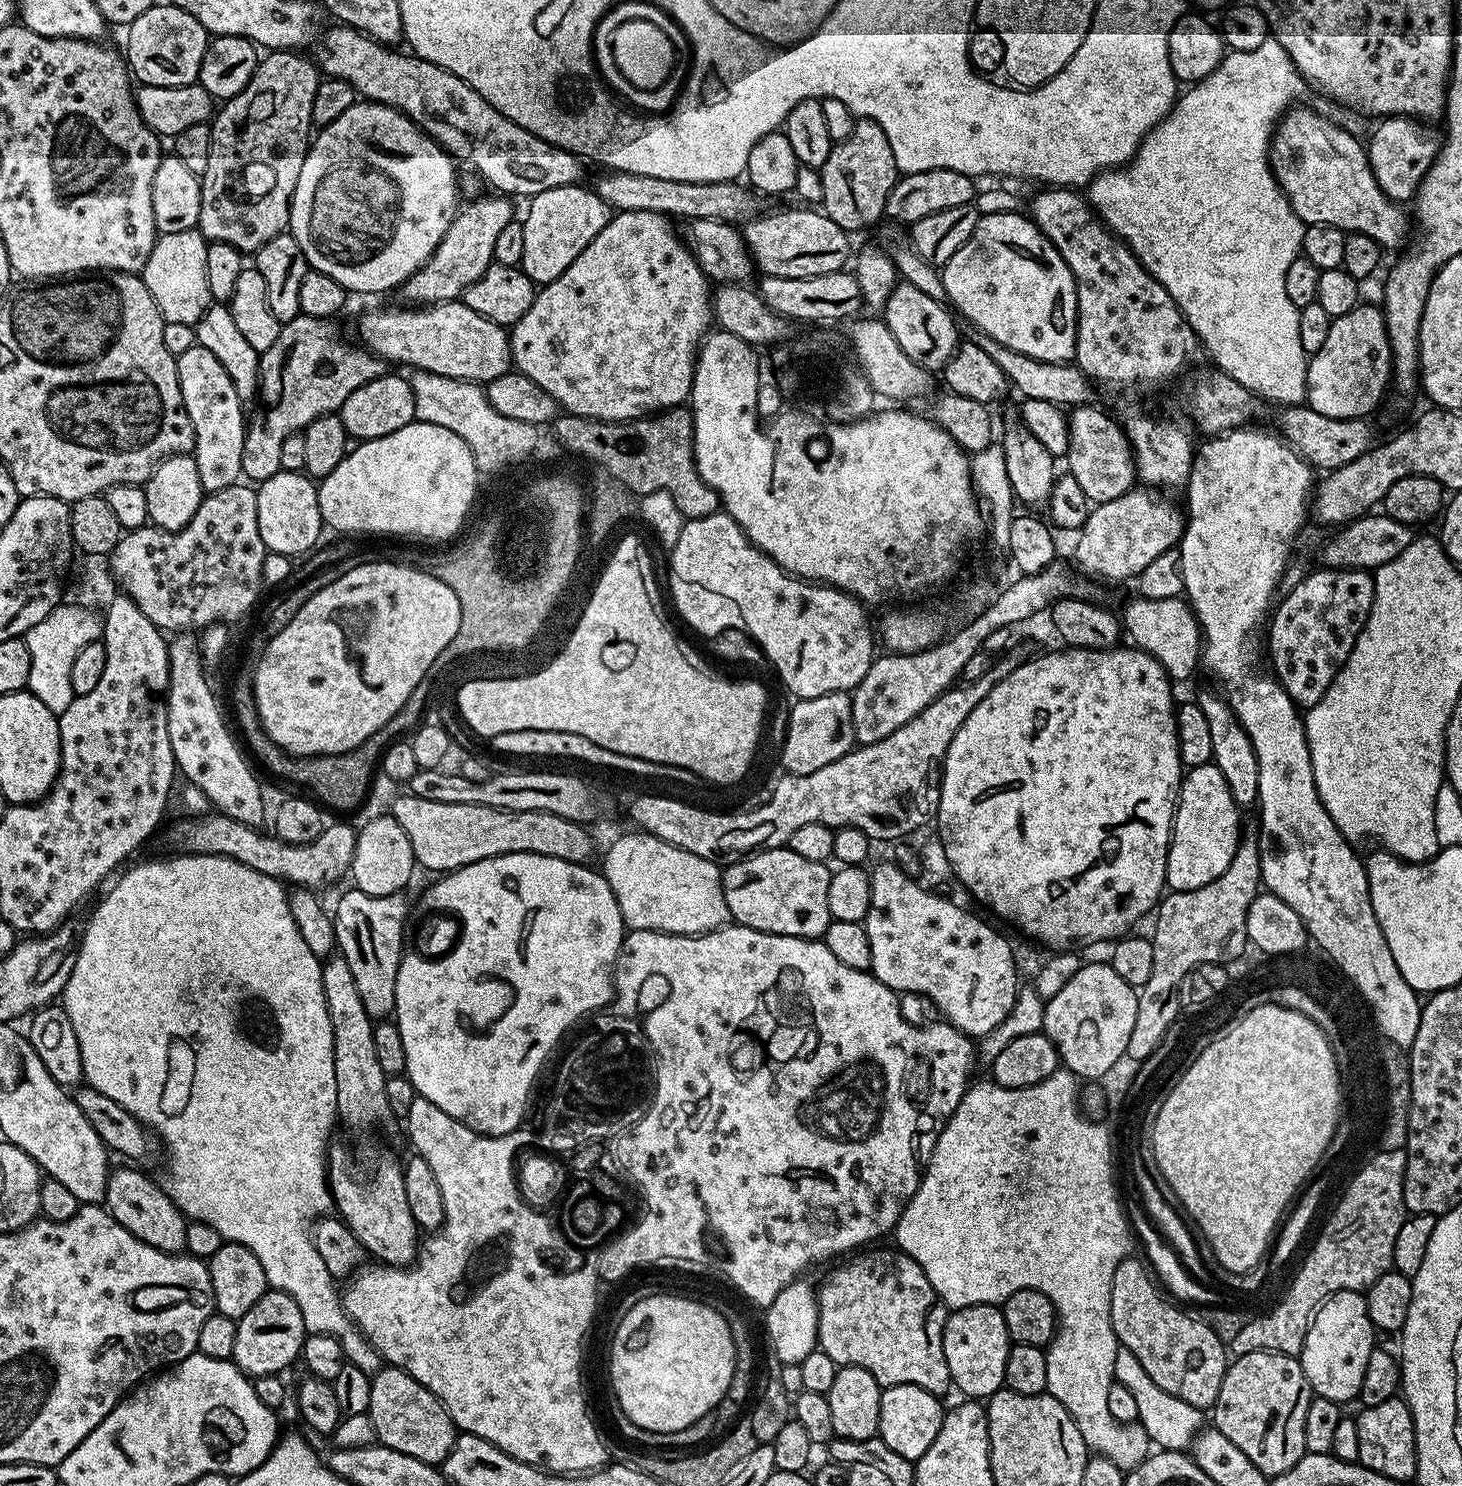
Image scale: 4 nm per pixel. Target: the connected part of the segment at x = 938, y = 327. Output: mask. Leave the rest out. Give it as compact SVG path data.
M897 283L885 302L882 319L890 334L894 334L894 342L898 342L898 346L902 346L902 350L918 362L918 366L927 368L933 374L944 369L962 343L958 324L956 328L957 317L941 301L930 298L930 294L922 294L918 286Z

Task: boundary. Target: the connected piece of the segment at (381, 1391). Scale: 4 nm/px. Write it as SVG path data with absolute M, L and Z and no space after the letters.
M384 1366L371 1377L366 1415L372 1421L372 1431L381 1445L423 1464L443 1465L450 1450L456 1445L458 1429L444 1405L431 1390L423 1388L403 1368Z

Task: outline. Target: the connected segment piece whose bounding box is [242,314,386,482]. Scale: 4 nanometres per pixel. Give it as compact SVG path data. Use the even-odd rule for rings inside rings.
M301 314L281 327L270 350L260 353L258 404L264 408L253 416L251 413L242 450L243 475L249 481L259 482L281 471L282 442L286 438L303 433L314 418L339 413L354 390L385 375L383 358L363 346L347 344L334 325L332 320Z

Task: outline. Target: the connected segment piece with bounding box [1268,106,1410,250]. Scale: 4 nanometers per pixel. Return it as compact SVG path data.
M1293 106L1284 113L1273 131L1268 153L1268 167L1271 168L1273 178L1276 179L1276 183L1290 202L1294 214L1298 214L1298 218L1306 226L1329 224L1338 226L1345 234L1361 232L1374 238L1374 242L1378 242L1384 250L1396 248L1400 243L1403 245L1409 239L1409 213L1407 216L1400 209L1403 207L1397 201L1388 199L1382 186L1378 186L1372 164L1368 160L1367 147L1363 143L1359 144L1346 129L1339 128L1334 121L1319 116L1314 109L1300 107L1304 106Z

